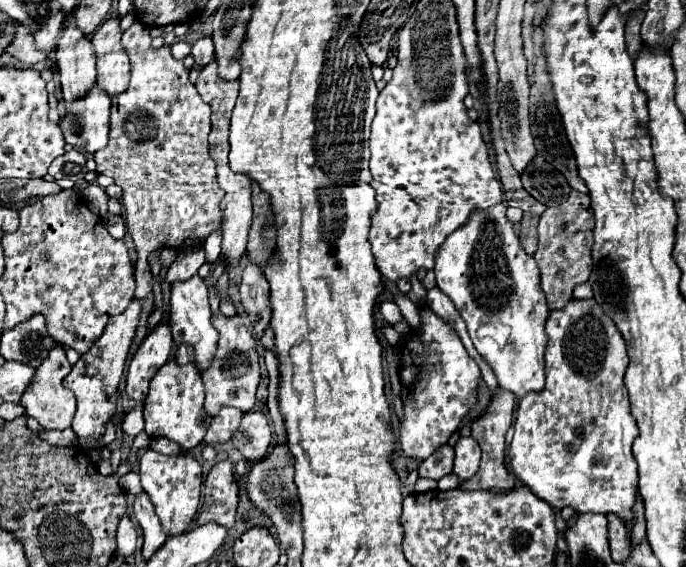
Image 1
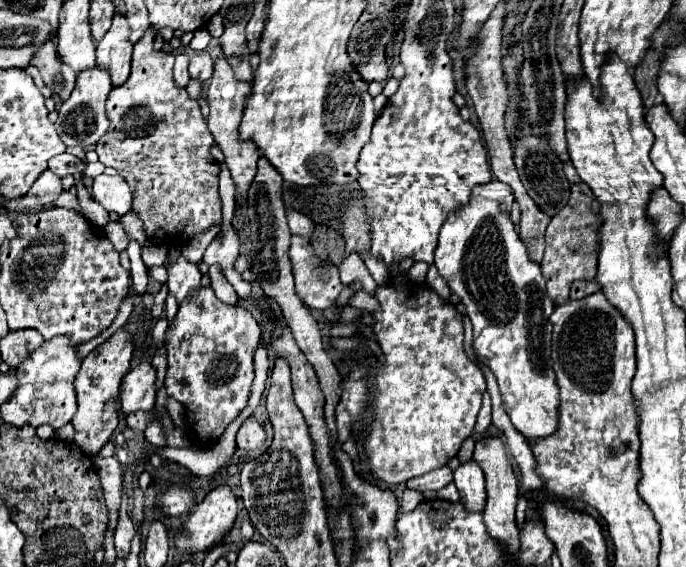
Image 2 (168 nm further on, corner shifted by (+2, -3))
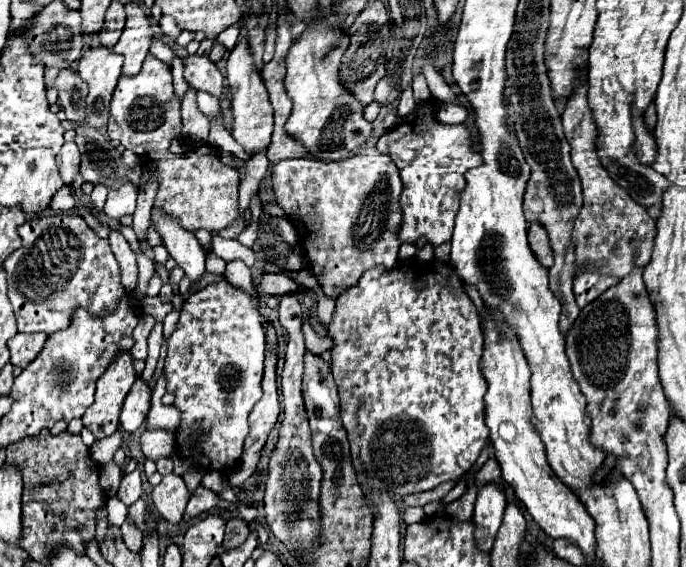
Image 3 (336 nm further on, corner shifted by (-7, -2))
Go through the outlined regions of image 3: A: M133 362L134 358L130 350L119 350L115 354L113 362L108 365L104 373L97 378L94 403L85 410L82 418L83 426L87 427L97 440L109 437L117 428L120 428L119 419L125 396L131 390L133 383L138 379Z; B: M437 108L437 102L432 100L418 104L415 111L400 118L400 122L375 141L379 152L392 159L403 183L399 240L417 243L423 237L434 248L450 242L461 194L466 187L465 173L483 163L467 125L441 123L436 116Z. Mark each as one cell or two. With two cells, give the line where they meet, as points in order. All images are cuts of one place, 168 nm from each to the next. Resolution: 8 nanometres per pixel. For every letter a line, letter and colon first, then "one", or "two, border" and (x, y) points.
A: one
B: one

